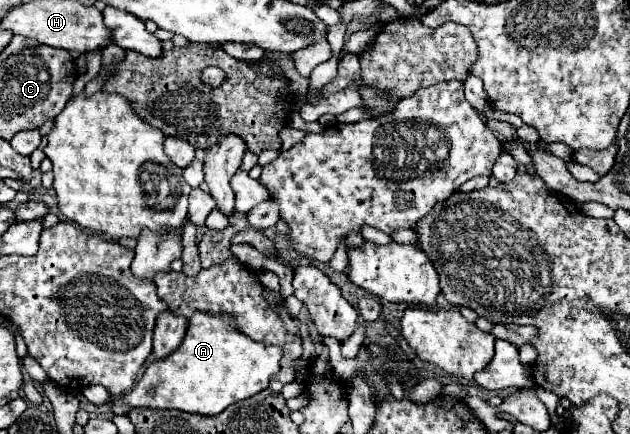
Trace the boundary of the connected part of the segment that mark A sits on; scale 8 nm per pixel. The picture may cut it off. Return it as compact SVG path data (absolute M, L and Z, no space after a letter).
M195 312L189 318L185 340L181 342L181 346L173 354L169 354L167 358L151 362L145 368L141 380L133 384L131 392L113 398L113 414L127 416L131 412L131 408L181 410L181 412L199 414L199 416L221 414L227 406L265 390L269 384L269 378L279 372L281 354L283 352L279 346L267 346L267 344L255 342L255 340L247 338L245 334L237 332L231 316L215 316L215 314L207 314L207 312Z

